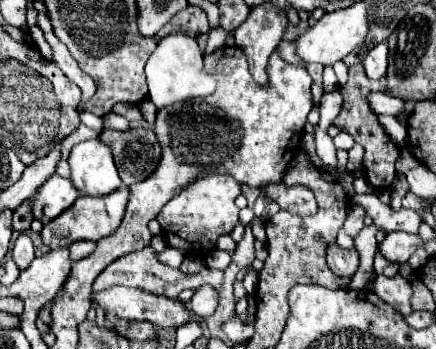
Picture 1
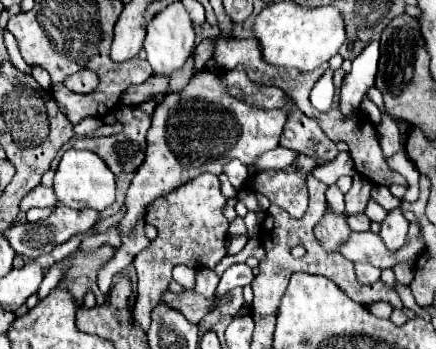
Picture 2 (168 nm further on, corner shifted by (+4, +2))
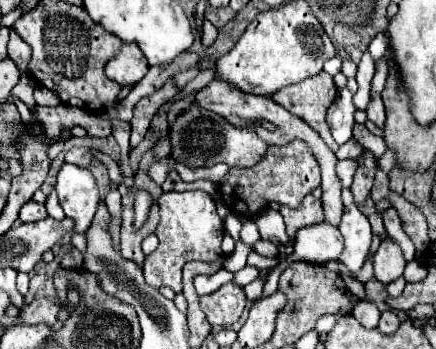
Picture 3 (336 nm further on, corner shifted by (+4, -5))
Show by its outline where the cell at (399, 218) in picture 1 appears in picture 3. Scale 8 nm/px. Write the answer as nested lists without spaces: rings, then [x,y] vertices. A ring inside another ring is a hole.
[[[381,241],[377,253],[373,255],[373,271],[375,279],[381,283],[391,283],[403,275],[405,259],[401,247],[395,241]]]

